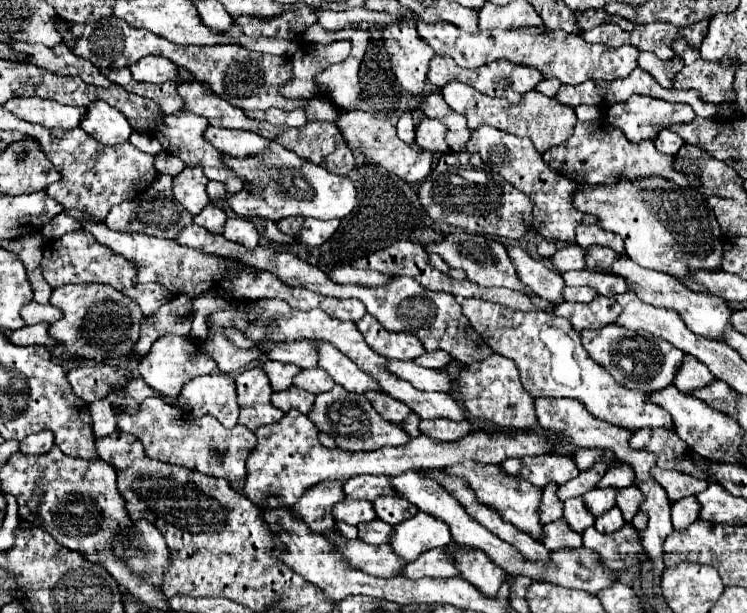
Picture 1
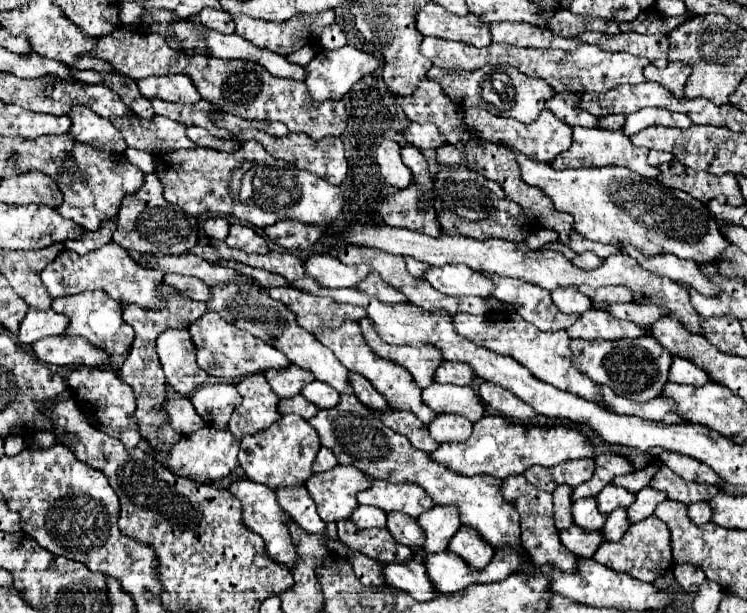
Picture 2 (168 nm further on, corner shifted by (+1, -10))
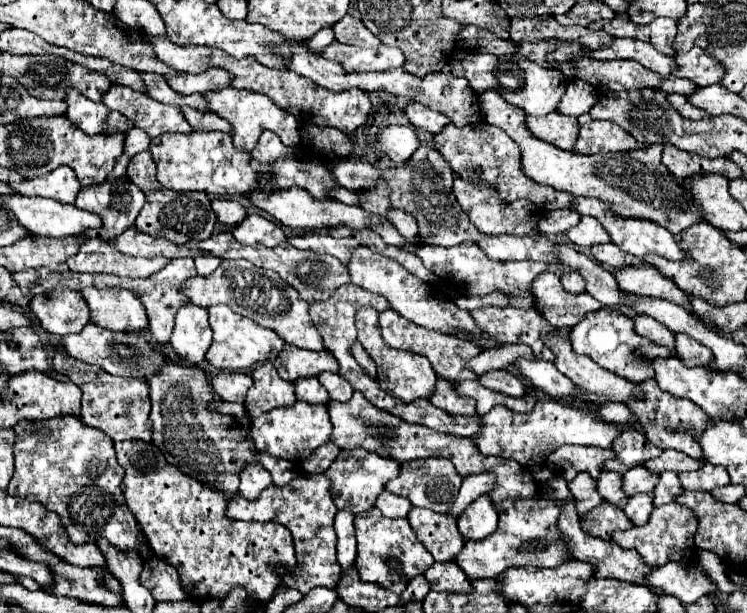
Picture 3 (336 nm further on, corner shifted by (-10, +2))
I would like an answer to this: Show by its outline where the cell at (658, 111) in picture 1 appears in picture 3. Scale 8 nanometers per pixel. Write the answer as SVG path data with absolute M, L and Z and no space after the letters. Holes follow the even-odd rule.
M667 94L667 100L671 102L671 106L673 106L681 116L685 116L685 118L689 118L689 120L701 120L701 118L707 116L707 112L703 112L703 110L695 108L693 104L689 104L689 100L687 100L685 96L681 96L681 94Z

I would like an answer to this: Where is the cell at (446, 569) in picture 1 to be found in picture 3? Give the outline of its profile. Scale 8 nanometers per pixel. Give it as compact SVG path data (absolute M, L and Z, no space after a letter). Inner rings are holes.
M533 496L533 500L507 500L499 510L499 526L491 534L491 538L481 542L467 540L463 550L457 554L457 566L467 574L469 580L479 578L495 578L503 568L509 566L543 566L555 568L555 564L571 560L567 552L563 552L563 544L559 544L557 516L561 508L555 506L553 500L545 496Z

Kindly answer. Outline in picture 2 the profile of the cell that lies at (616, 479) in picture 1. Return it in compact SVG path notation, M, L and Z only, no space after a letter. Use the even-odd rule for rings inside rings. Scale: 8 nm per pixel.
M652 462L652 464L648 464L646 468L642 468L642 470L636 470L634 474L616 476L612 482L636 494L638 490L642 490L642 488L646 488L646 486L650 484L650 480L652 480L652 476L658 472L658 468L660 468L660 466L658 466L658 462Z

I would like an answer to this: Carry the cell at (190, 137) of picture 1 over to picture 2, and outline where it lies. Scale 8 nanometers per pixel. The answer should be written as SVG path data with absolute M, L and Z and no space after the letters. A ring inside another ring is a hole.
M136 114L124 116L120 120L112 120L112 124L122 132L126 144L130 148L146 150L146 152L172 152L178 148L194 148L192 140L186 138L186 126L180 122L172 122L164 116L154 116L144 120Z

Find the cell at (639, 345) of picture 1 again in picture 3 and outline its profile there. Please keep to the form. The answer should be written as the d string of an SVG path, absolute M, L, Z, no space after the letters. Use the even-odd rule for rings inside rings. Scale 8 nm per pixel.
M609 308L591 312L591 316L585 316L577 326L573 326L571 328L571 344L573 344L575 352L589 356L599 366L603 366L635 384L641 384L655 376L653 362L657 358L673 356L673 352L667 346L659 346L659 344L635 334L629 316L621 314L619 310L609 310Z

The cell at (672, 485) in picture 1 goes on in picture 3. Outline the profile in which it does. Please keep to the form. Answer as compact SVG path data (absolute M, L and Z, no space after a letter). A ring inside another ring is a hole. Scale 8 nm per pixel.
M705 462L705 466L701 466L699 470L681 472L679 480L681 480L685 490L701 490L701 492L711 492L717 486L729 484L729 476L727 476L725 468L713 466L709 462Z

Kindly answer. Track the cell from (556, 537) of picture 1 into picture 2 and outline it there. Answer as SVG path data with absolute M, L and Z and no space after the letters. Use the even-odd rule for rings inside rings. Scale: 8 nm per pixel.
M572 524L570 528L560 532L560 540L562 544L574 552L580 558L592 558L596 548L600 546L600 542L604 542L604 536L600 530L596 532L588 532L584 528L580 528L578 524Z

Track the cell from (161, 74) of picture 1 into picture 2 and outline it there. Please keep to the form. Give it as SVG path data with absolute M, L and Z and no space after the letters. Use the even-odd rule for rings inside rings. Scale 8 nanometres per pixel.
M170 74L170 76L152 76L138 80L140 94L146 98L160 98L166 102L180 102L180 104L194 104L202 96L196 92L190 76L184 74Z

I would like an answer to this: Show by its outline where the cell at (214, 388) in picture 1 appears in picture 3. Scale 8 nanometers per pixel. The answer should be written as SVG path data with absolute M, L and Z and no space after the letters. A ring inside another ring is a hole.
M219 372L211 380L213 392L221 400L225 400L225 402L239 402L239 404L243 404L245 394L251 388L251 384L253 384L251 376L237 374L237 372Z

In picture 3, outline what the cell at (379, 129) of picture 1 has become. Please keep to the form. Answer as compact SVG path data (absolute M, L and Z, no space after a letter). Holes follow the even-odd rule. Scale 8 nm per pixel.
M393 124L393 126L387 126L379 136L377 136L377 142L375 146L387 154L395 166L399 164L405 164L413 152L419 148L419 138L415 134L415 130L411 126L399 126L399 124Z

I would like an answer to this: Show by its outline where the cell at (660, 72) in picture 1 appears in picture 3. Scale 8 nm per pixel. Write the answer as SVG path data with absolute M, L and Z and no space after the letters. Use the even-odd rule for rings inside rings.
M699 46L691 48L689 52L677 54L675 62L677 70L673 70L673 74L679 78L687 78L701 88L719 82L719 78L723 76L721 64L711 56L707 56L707 52L703 52L703 48Z

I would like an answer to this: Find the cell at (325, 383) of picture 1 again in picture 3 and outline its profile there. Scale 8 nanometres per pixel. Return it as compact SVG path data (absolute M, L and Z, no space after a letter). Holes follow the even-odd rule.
M321 372L317 378L327 388L331 400L347 402L351 398L353 388L351 388L351 384L341 374L337 374L337 372Z

